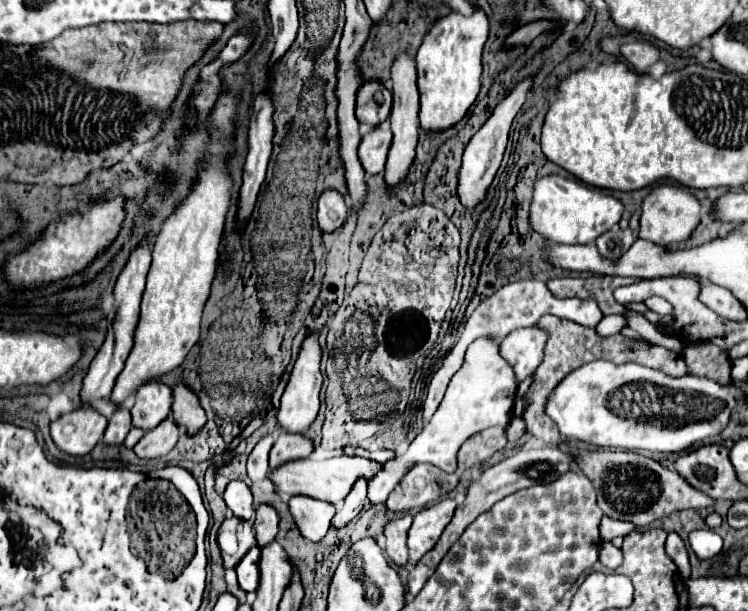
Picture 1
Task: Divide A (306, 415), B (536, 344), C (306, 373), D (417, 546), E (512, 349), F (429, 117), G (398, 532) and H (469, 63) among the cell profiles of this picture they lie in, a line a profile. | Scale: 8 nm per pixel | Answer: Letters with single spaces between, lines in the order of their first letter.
A C
B E
D
F H
G

